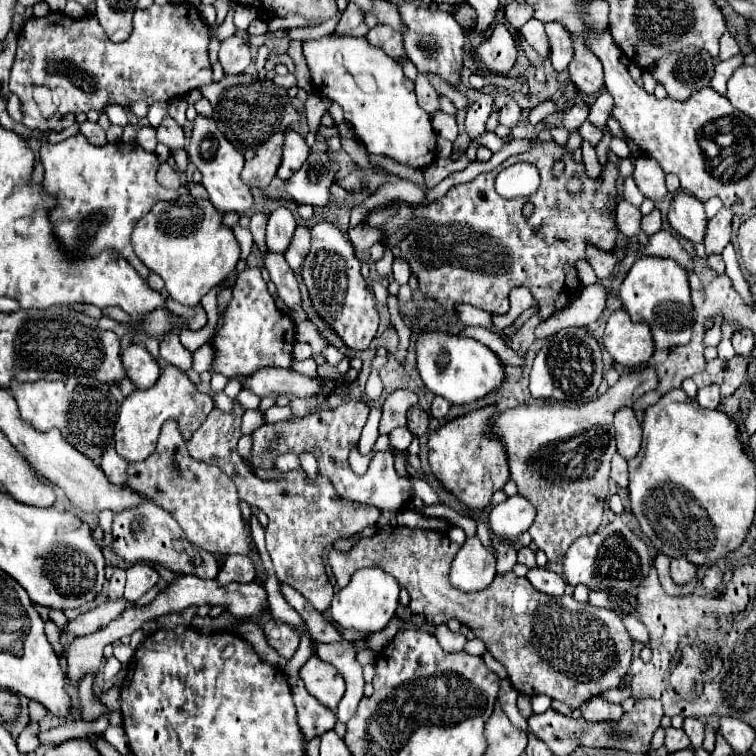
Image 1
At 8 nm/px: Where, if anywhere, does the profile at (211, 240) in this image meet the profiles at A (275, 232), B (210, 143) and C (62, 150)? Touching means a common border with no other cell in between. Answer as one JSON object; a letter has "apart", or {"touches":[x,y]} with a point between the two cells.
{"A":"apart","B":{"touches":[214,206]},"C":{"touches":[134,227]}}

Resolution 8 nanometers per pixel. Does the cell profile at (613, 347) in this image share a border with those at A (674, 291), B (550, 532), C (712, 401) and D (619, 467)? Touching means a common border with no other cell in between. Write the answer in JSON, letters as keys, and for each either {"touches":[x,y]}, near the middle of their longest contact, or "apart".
{"A":{"touches":[643,323]},"B":{"touches":[638,368]},"C":"apart","D":"apart"}

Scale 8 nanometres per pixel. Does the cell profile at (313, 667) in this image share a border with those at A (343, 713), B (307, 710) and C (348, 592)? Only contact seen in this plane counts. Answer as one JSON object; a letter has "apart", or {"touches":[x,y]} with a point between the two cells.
{"A":{"touches":[340,674]},"B":{"touches":[314,697]},"C":"apart"}

